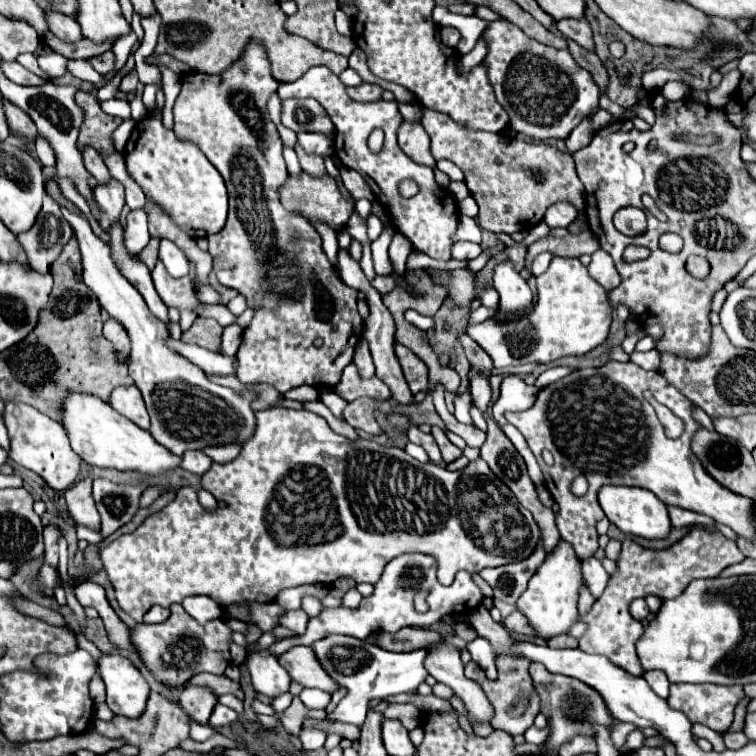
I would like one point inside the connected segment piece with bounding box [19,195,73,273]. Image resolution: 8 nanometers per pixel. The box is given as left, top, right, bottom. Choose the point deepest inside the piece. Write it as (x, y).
(43, 242)

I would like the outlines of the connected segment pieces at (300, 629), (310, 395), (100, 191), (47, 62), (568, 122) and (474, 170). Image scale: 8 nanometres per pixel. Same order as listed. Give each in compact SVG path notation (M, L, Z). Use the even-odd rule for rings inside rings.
M299 609L299 611L287 611L287 613L281 615L281 625L285 625L291 631L295 631L297 635L305 633L307 621L309 621L309 617L305 615L303 609Z
M301 385L301 387L295 387L291 391L285 393L285 399L297 399L297 401L317 401L319 399L319 393L315 387L311 385Z
M111 177L107 183L99 183L93 191L95 201L101 209L101 227L107 229L111 223L119 221L121 207L125 205L125 187L115 177Z
M51 53L51 55L39 55L37 57L39 61L39 67L41 71L45 71L49 77L57 79L57 77L63 77L67 73L67 59L63 55L57 55L57 53Z
M497 19L481 33L487 43L483 67L487 67L489 81L495 89L497 101L509 115L509 127L533 141L565 139L585 115L599 105L599 87L591 73L577 67L567 49L555 49L529 39L517 25L507 19ZM517 67L529 67L525 79L517 79ZM511 91L511 99L509 99ZM515 91L515 97L513 97Z
M423 109L421 125L431 137L431 153L435 159L449 159L461 167L465 173L465 183L473 195L473 199L479 205L477 223L493 233L515 233L515 231L529 231L537 223L541 223L547 207L551 207L557 201L567 201L575 205L577 210L585 209L586 192L579 177L575 173L575 163L569 153L561 153L551 145L545 143L533 143L533 141L521 141L515 137L499 135L499 133L485 133L485 131L469 131L455 123L449 115Z

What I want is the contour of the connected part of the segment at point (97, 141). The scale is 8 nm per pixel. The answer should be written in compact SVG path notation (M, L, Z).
M77 91L75 101L85 109L85 121L79 133L79 149L85 151L87 147L93 147L101 156L113 153L111 135L121 125L121 119L103 113L99 101L91 93Z

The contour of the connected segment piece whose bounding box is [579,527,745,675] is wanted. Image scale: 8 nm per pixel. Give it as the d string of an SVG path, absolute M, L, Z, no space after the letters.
M691 527L691 531L679 543L663 551L643 549L635 541L625 539L621 555L617 559L619 571L611 575L607 589L595 601L587 617L581 617L587 623L587 631L579 639L579 647L587 653L599 653L609 657L615 665L621 665L631 675L643 675L643 667L637 659L635 649L637 639L643 635L643 625L629 613L631 601L648 595L657 596L662 600L675 598L683 593L691 579L717 577L725 567L743 559L745 557L731 539L727 539L719 531L711 531L705 527Z

